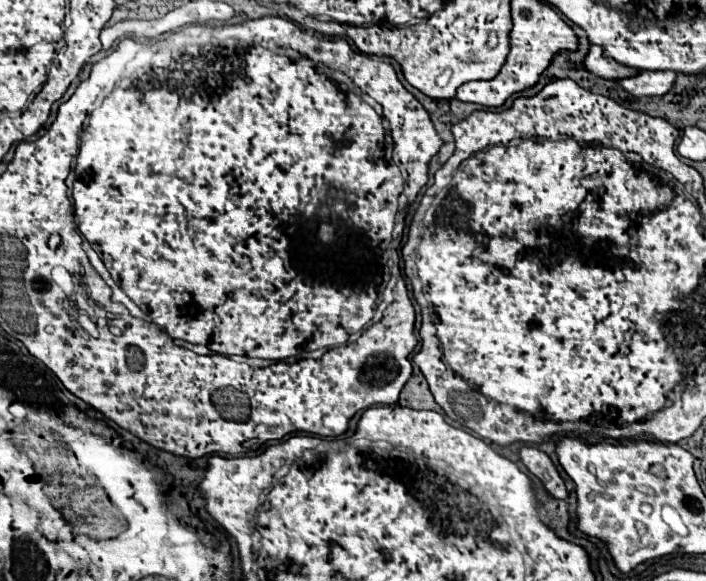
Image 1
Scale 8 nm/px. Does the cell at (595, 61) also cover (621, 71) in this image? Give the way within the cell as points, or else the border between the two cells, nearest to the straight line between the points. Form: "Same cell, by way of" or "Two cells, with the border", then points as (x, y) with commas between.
Same cell, by way of (608, 68)

